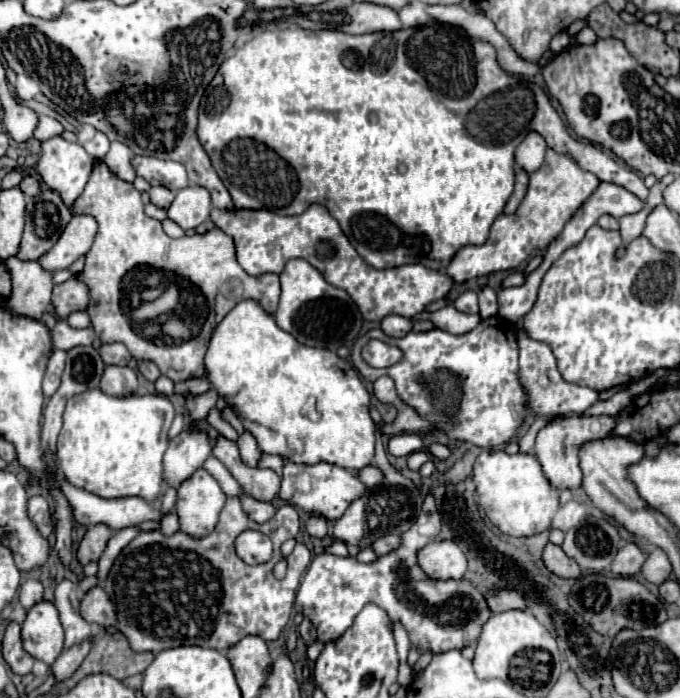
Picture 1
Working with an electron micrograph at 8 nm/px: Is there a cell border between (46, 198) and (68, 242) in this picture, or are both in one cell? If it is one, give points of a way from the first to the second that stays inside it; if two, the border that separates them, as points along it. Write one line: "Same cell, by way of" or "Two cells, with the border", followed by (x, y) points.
Two cells, with the border (38, 261), (38, 258), (41, 258), (50, 248), (54, 247), (64, 228), (70, 223), (73, 214)

